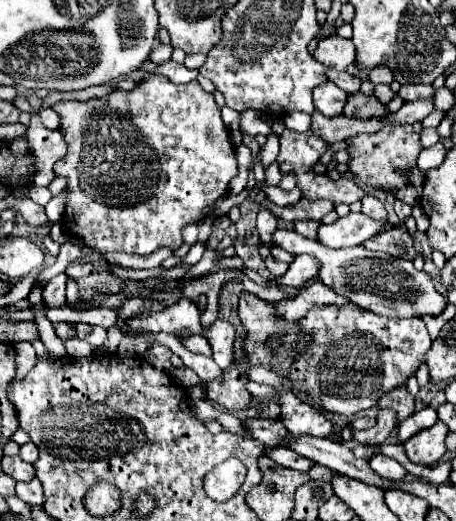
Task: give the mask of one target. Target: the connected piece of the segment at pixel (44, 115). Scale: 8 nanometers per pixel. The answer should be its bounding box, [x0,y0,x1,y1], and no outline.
[41,109,59,129]

